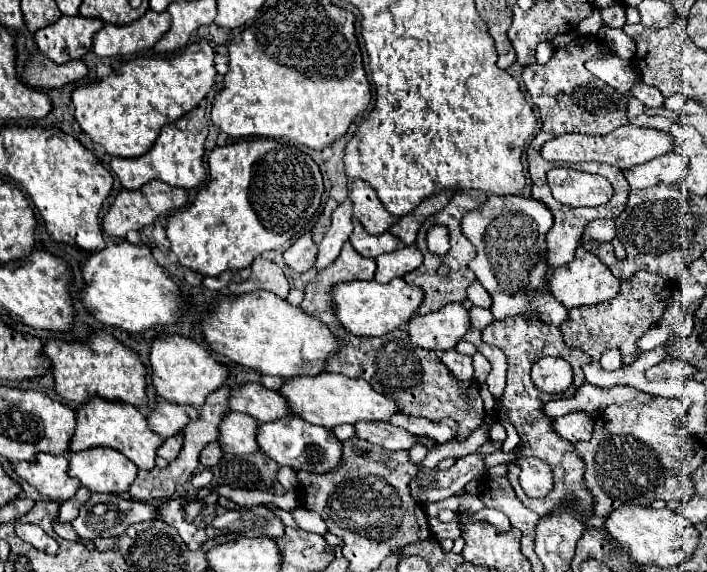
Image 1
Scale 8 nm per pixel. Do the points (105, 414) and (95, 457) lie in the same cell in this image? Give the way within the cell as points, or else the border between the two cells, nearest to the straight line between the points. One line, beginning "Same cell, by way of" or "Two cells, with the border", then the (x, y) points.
Two cells, with the border (69, 453), (81, 452), (82, 450), (97, 447), (113, 448), (124, 454), (139, 470)

